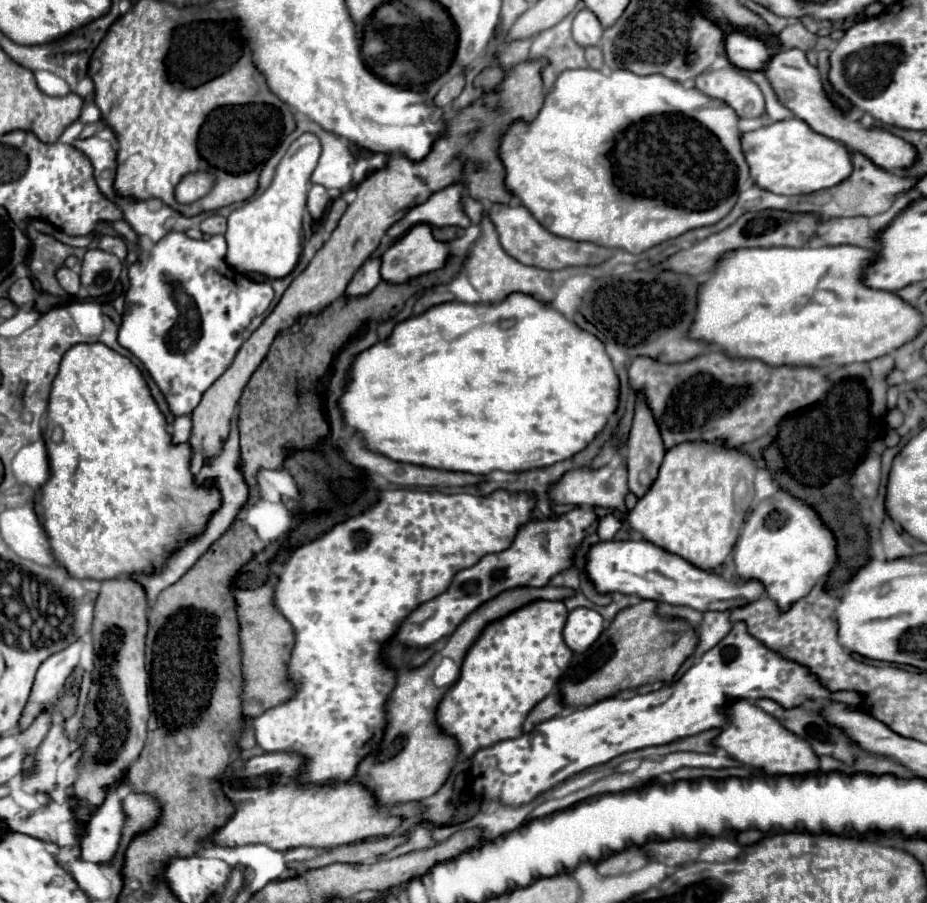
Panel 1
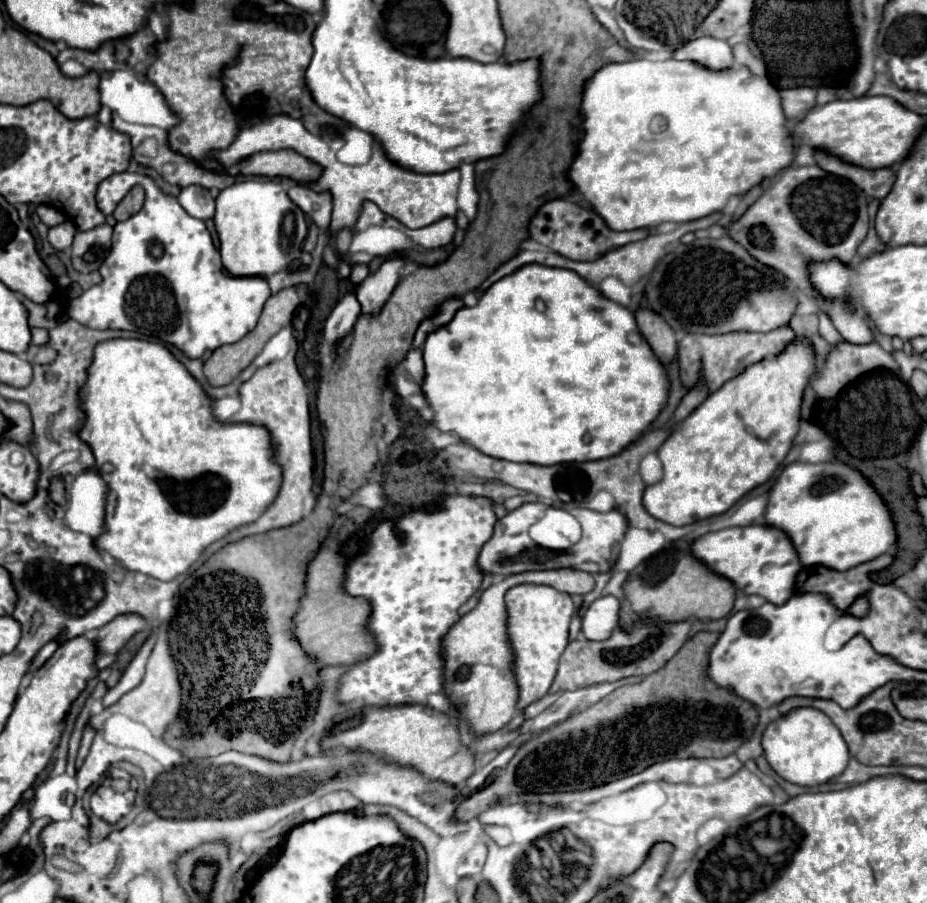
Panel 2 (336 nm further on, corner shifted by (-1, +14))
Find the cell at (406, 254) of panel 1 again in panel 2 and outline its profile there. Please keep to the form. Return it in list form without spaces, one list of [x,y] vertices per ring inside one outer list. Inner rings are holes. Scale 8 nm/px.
[[[389,258],[381,264],[381,268],[373,274],[369,274],[359,286],[357,286],[357,300],[361,302],[363,312],[377,312],[381,304],[389,298],[389,292],[399,282],[399,272],[403,270],[405,260],[403,258]]]

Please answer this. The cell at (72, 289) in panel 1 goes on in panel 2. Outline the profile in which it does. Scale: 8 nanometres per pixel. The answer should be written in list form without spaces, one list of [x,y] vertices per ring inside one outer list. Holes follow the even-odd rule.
[[[67,220],[63,224],[49,228],[49,242],[55,250],[65,250],[65,248],[71,248],[75,234],[77,234],[77,228]]]

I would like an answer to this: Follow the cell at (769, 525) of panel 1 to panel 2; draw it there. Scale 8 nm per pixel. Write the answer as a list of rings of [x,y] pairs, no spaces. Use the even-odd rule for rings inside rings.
[[[837,462],[789,464],[779,474],[777,482],[769,492],[769,502],[765,508],[765,524],[783,530],[791,538],[803,566],[819,564],[841,572],[889,552],[895,544],[893,518],[889,516],[889,508],[881,504],[881,496],[877,496],[877,490],[861,476],[861,472],[849,468],[847,464],[837,464]]]

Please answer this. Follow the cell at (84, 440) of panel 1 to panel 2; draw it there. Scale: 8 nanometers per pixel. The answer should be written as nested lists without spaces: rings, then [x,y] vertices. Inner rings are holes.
[[[113,338],[99,342],[93,350],[93,362],[87,368],[87,380],[79,390],[79,402],[85,414],[79,438],[91,446],[95,456],[95,470],[107,482],[105,532],[95,540],[95,546],[109,552],[127,570],[135,570],[159,580],[173,580],[175,576],[183,574],[211,542],[221,540],[225,534],[229,534],[233,528],[239,528],[241,524],[257,520],[257,516],[261,516],[261,512],[273,502],[273,496],[277,496],[277,480],[281,480],[281,472],[277,472],[277,468],[273,468],[273,460],[269,460],[269,432],[265,432],[265,428],[249,428],[249,424],[221,424],[213,420],[211,400],[205,396],[203,388],[185,370],[185,366],[173,358],[165,345],[158,341],[155,343],[145,338]]]

